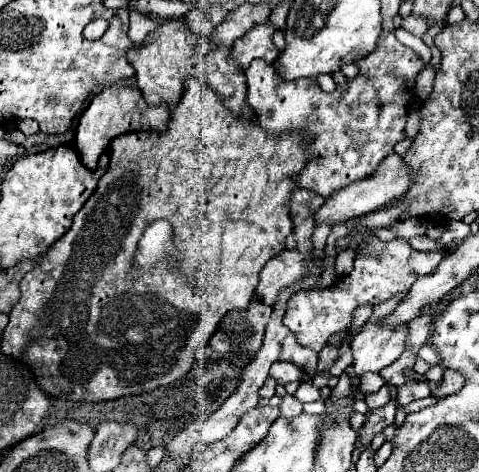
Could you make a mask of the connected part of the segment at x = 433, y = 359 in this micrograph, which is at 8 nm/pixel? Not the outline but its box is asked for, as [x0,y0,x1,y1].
[417,345,439,365]

